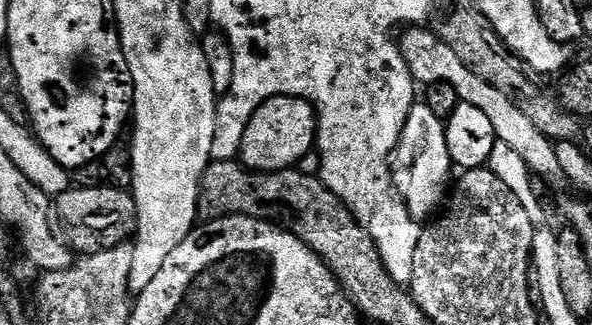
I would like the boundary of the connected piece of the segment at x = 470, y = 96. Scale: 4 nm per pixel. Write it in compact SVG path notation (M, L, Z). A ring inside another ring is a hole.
M407 27L402 32L404 32L403 37L398 38L399 50L416 83L423 87L438 81L449 83L449 87L457 91L460 102L472 104L489 117L497 141L509 143L509 147L513 147L513 151L517 151L517 155L525 159L532 174L546 178L550 178L551 173L561 174L561 163L558 162L555 150L556 142L541 131L537 131L537 126L529 120L529 115L525 115L525 111L521 111L521 107L517 107L517 103L509 99L509 95L505 95L505 91L497 91L493 83L485 83L485 79L473 75L473 71L469 71L469 67L461 63L457 51L453 51L453 47L449 47L449 43L445 43L439 38L438 33L430 28Z

